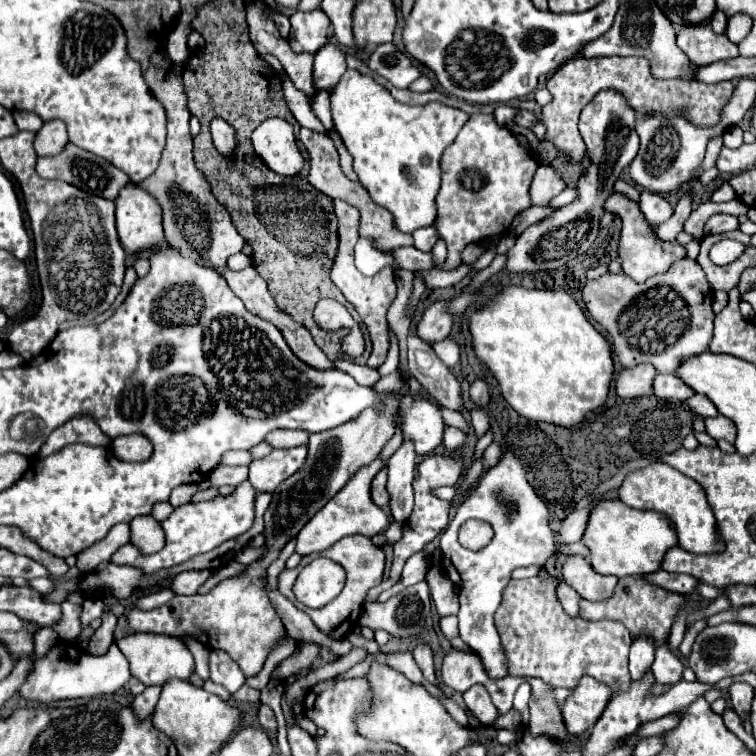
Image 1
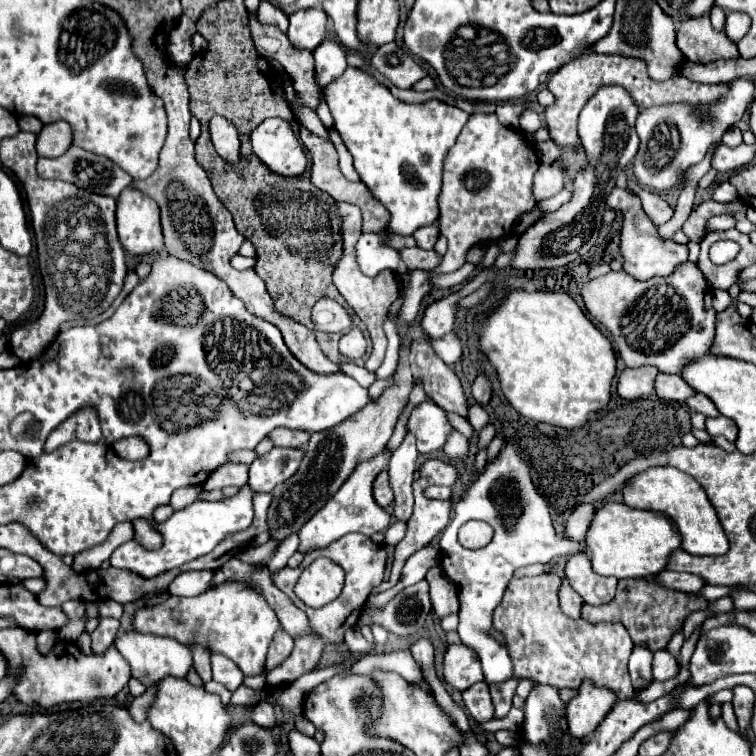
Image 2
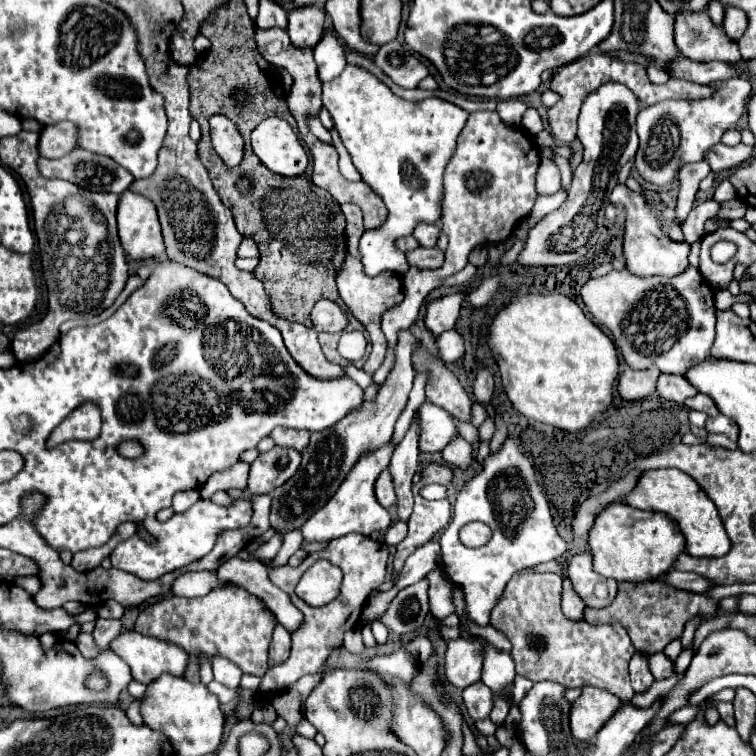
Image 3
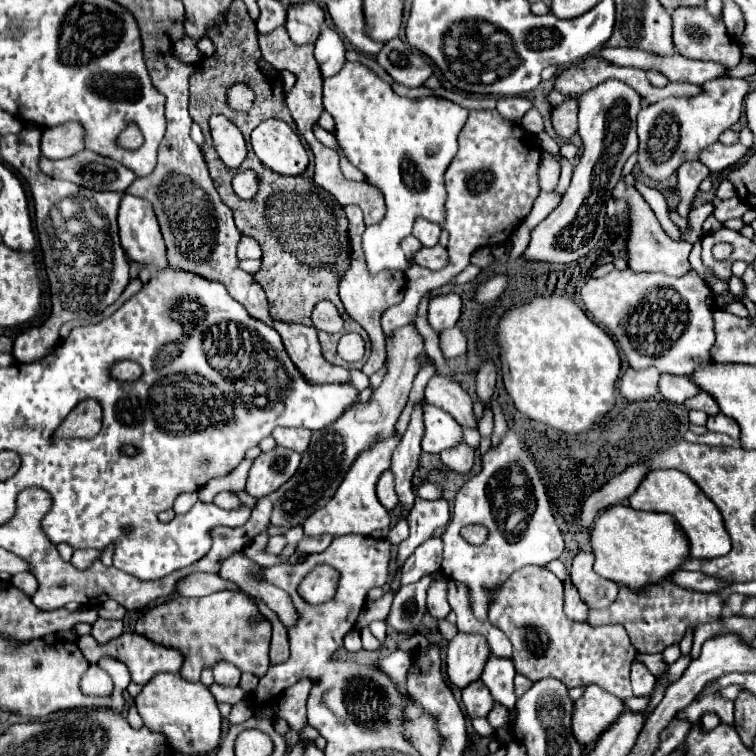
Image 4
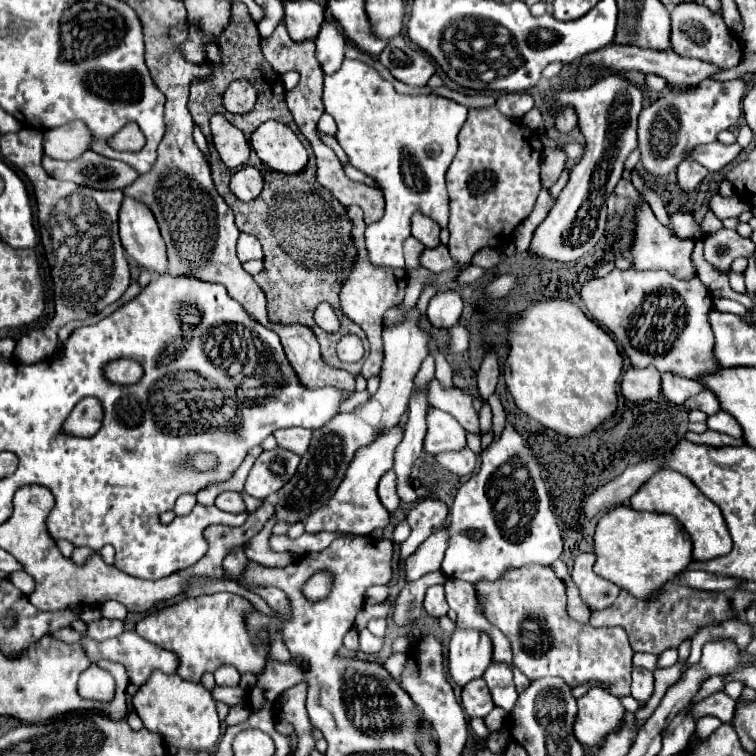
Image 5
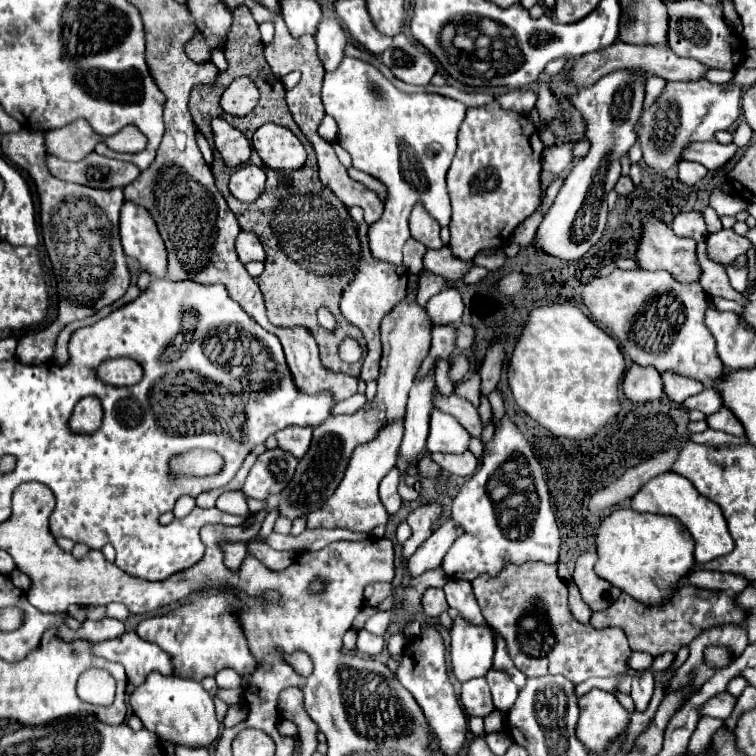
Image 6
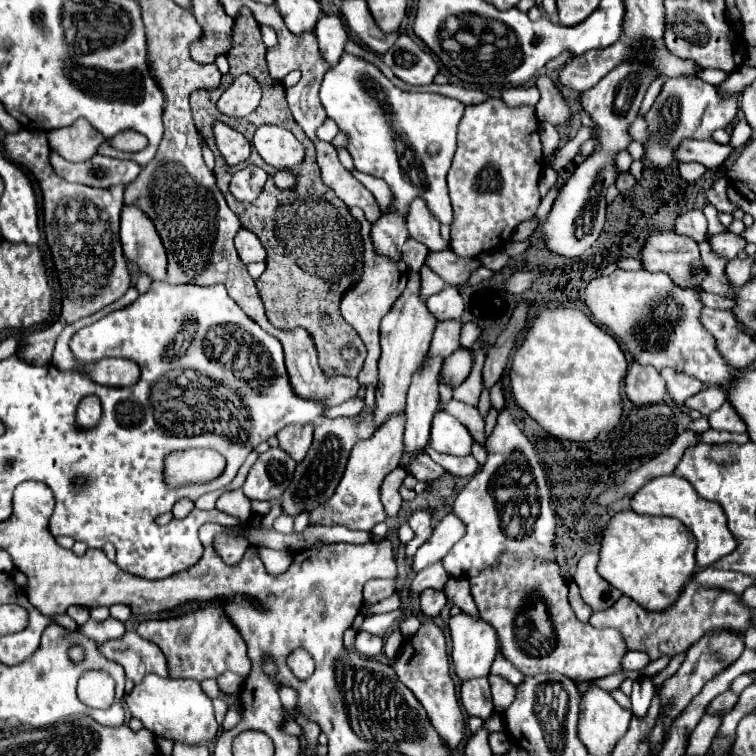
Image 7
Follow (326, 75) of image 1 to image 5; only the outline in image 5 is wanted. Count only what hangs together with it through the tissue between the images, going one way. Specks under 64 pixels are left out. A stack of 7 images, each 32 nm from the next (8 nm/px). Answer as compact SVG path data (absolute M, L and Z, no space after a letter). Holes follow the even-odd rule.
M324 22L316 38L316 58L324 74L332 74L340 70L340 64L344 62L344 48L346 48L346 38L338 30L338 24Z

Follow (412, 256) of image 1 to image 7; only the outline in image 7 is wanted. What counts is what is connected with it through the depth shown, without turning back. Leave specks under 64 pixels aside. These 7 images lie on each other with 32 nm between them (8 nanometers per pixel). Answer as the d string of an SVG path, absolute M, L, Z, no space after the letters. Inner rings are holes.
M452 250L442 252L428 252L426 266L432 268L436 274L440 274L442 280L446 280L452 286L464 286L470 272L476 270L480 264L476 258L460 258Z

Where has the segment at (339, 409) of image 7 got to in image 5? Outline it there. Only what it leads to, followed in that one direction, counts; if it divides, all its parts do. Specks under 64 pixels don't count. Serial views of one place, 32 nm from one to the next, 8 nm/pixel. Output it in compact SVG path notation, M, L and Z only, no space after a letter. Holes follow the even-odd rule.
M364 390L362 392L356 391L352 394L352 396L350 396L348 400L346 400L346 402L344 402L344 404L342 404L342 406L340 406L340 413L351 412L352 410L354 410L354 408L365 404L368 399L369 394L367 390Z

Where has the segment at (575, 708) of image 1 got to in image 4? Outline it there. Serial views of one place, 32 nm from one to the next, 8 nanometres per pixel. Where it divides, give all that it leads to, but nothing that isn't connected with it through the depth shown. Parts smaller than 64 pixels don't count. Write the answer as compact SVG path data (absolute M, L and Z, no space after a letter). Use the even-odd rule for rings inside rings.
M588 686L582 698L576 700L576 710L572 714L572 734L580 744L592 744L602 730L606 730L616 716L624 710L620 698L610 692Z

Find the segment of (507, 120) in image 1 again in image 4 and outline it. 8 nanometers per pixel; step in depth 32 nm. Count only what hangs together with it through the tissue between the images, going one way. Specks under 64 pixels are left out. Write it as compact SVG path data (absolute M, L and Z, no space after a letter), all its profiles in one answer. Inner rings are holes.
M514 96L514 98L498 98L498 112L506 116L508 122L516 122L520 124L522 116L526 114L526 110L530 108L530 100L522 98L522 96Z

